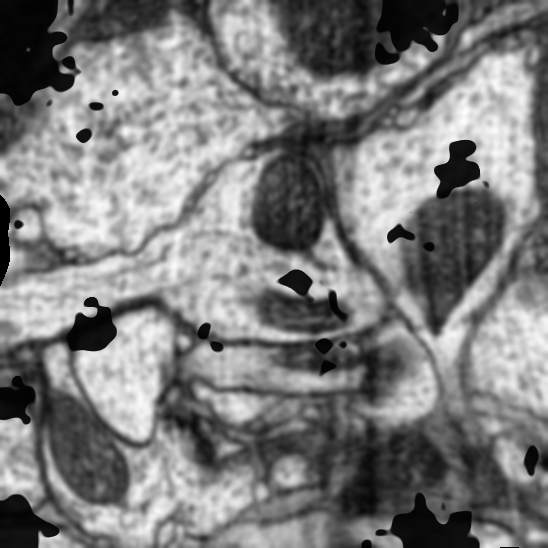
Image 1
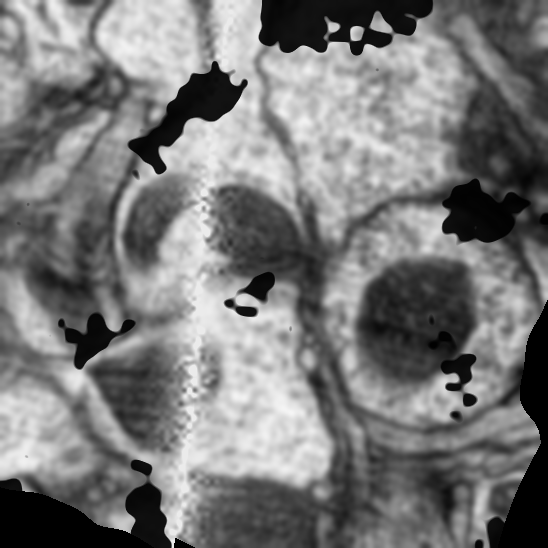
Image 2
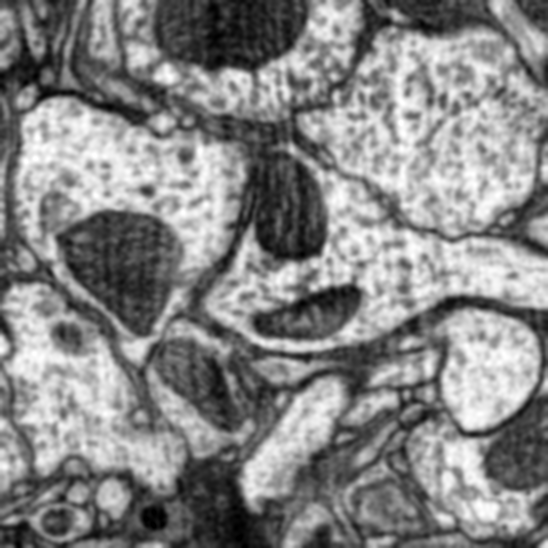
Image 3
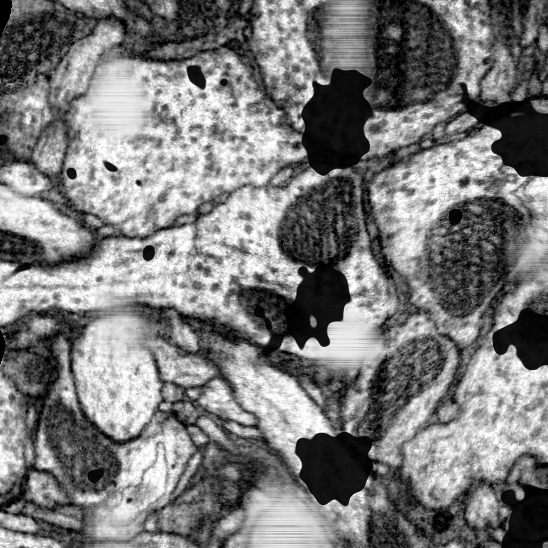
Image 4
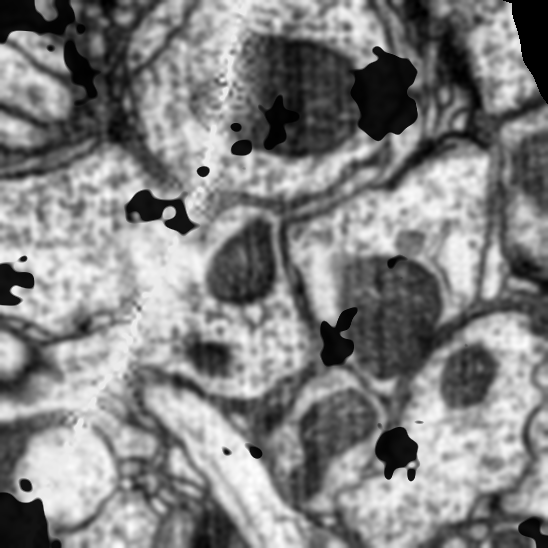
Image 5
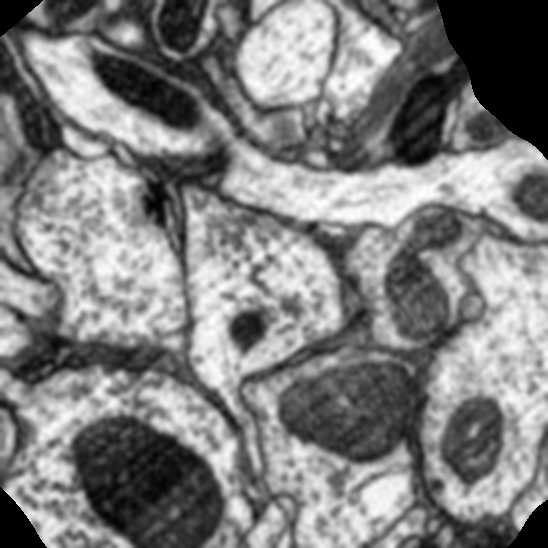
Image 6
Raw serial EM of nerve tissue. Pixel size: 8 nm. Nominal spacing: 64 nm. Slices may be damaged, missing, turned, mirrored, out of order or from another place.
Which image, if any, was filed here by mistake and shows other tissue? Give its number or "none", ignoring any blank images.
none

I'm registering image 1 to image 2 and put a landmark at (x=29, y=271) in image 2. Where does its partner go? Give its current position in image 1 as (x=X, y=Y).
(x=367, y=405)

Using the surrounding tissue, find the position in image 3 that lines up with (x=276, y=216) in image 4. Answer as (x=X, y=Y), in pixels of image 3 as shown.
(x=328, y=205)

